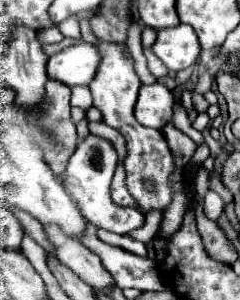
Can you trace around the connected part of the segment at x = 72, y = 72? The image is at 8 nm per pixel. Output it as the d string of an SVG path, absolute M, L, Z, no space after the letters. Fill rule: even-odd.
M79 43L49 57L47 75L67 87L89 85L99 65L99 51L89 43Z

